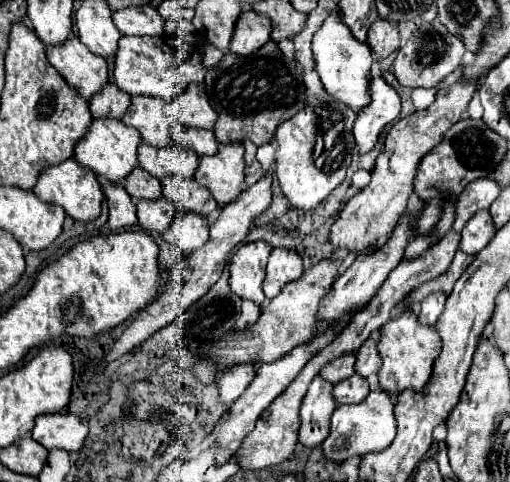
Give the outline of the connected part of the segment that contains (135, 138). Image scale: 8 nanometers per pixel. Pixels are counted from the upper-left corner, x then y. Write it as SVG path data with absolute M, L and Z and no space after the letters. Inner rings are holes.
M97 118L91 124L91 130L85 134L85 138L79 140L75 146L75 160L91 170L97 178L103 178L111 184L121 184L137 166L137 148L141 144L141 134L137 134L135 128L125 126L121 120L113 118Z

